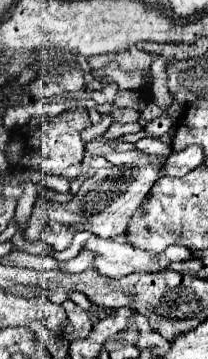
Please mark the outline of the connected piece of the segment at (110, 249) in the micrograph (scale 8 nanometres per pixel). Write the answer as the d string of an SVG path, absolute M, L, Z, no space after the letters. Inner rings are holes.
M91 236L83 250L89 250L95 254L93 266L109 278L121 278L129 276L133 272L159 272L165 270L173 262L185 262L191 260L191 252L183 246L169 246L161 254L137 250L127 242L121 242L119 238L103 240L97 236Z

